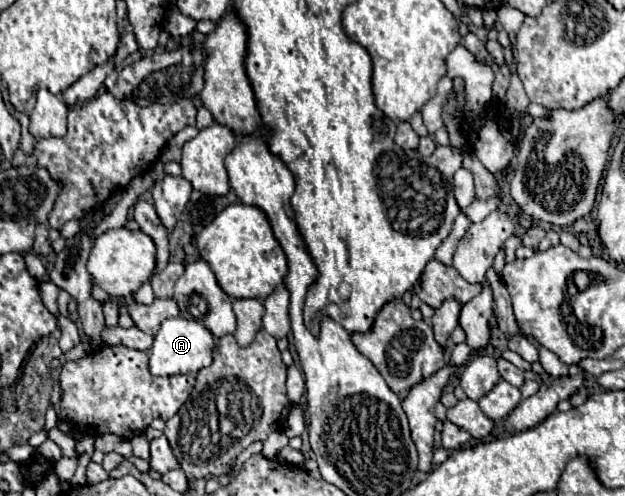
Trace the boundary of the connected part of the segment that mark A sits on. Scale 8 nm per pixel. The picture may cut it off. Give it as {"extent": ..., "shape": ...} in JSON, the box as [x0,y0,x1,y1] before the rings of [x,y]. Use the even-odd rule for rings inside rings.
{"extent":[150,316,214,376],"shape":[[[182,316],[168,318],[160,324],[160,330],[154,336],[150,348],[150,372],[154,376],[172,376],[172,374],[196,374],[200,368],[212,362],[214,338],[208,328],[196,320],[186,320]]]}

